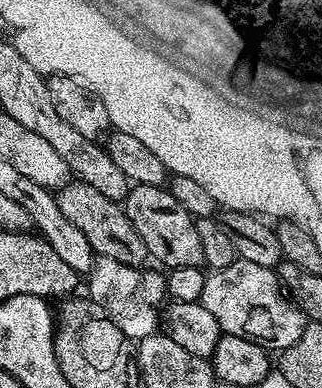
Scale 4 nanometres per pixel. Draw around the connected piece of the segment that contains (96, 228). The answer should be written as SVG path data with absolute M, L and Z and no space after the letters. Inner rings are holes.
M80 181L66 183L56 196L59 209L63 209L63 217L82 231L98 256L113 258L116 262L136 268L142 266L144 259L150 258L149 250L143 245L143 237L135 233L135 225L131 225L121 203L111 201L111 197L103 197L99 189L91 189L91 185Z

